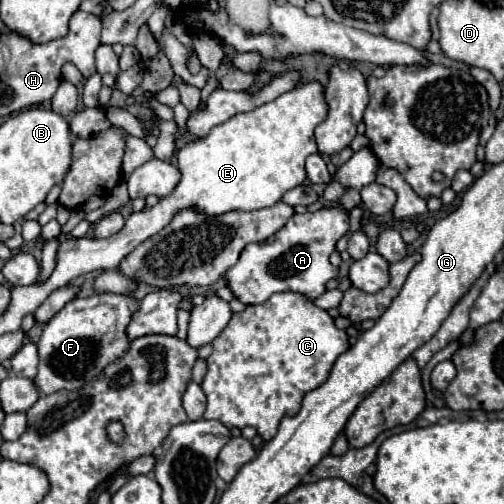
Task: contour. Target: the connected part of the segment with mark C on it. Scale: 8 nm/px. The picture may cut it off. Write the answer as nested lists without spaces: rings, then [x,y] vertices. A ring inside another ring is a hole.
[[[278,292],[266,302],[246,306],[242,312],[232,314],[228,326],[212,342],[212,354],[208,358],[208,372],[202,382],[202,390],[208,398],[204,412],[206,420],[218,420],[226,428],[252,426],[268,442],[284,416],[294,416],[300,410],[306,392],[324,384],[336,358],[348,350],[348,336],[334,326],[332,316],[296,292]]]

